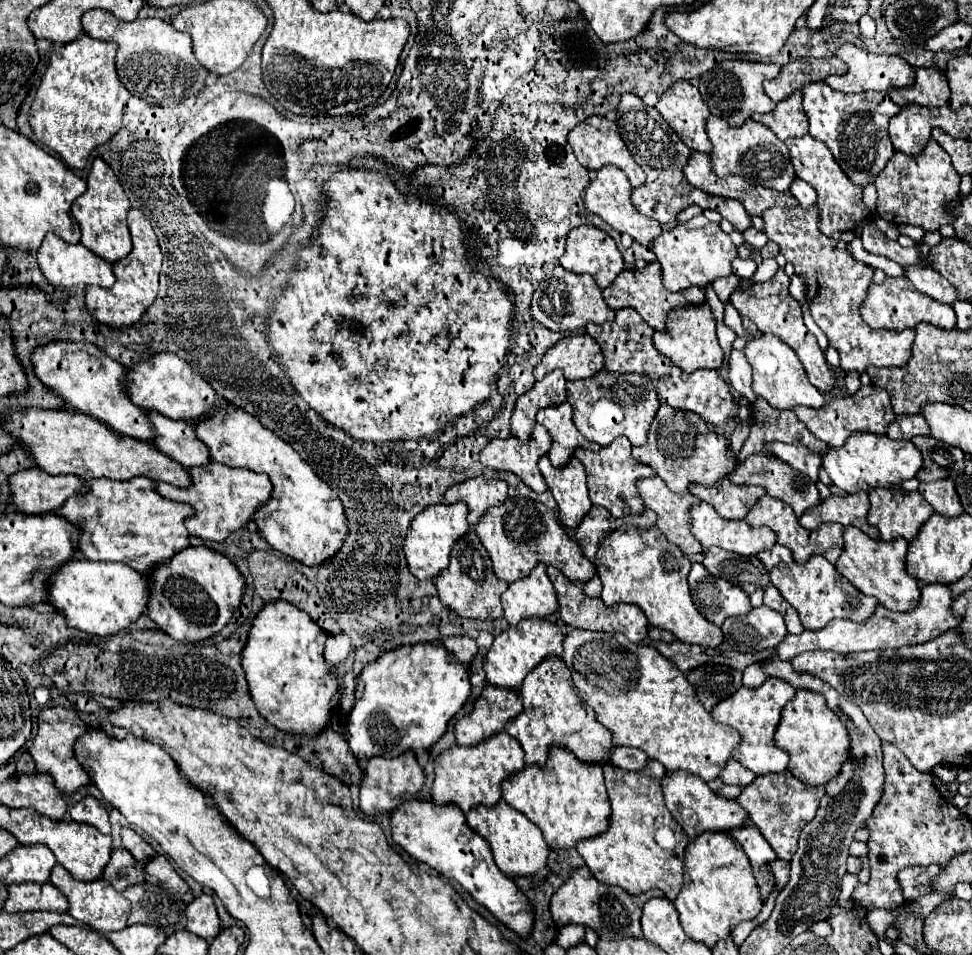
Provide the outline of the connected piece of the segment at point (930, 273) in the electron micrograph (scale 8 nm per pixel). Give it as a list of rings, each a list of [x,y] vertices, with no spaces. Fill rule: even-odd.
[[[918,264],[904,266],[906,278],[918,288],[920,292],[928,292],[930,298],[942,302],[942,304],[954,304],[956,302],[956,290],[934,270],[934,268],[922,268]]]

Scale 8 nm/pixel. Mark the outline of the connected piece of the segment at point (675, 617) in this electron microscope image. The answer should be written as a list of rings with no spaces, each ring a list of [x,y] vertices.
[[[658,526],[616,528],[600,542],[596,552],[596,574],[602,580],[600,598],[606,606],[620,602],[636,604],[644,610],[650,626],[670,630],[678,640],[688,644],[718,648],[722,642],[722,630],[696,610],[686,582],[688,572],[690,560],[676,544],[670,544],[664,538]]]

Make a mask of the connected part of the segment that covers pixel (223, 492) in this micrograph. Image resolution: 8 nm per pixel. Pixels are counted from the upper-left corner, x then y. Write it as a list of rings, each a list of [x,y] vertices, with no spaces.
[[[210,460],[206,466],[190,468],[190,478],[192,484],[188,488],[176,488],[164,482],[156,482],[154,488],[162,498],[190,504],[196,512],[188,516],[184,524],[192,536],[206,540],[226,540],[230,532],[246,526],[256,508],[268,500],[268,494],[272,492],[272,484],[266,474],[256,474],[246,468],[230,468],[214,460]]]

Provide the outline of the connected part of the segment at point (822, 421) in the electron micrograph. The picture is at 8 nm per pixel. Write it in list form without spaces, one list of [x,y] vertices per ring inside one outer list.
[[[862,386],[856,394],[840,398],[840,400],[830,400],[826,402],[822,408],[808,408],[808,406],[798,406],[792,408],[792,412],[798,416],[798,420],[822,442],[826,442],[828,446],[840,446],[846,442],[846,438],[856,432],[874,432],[874,434],[886,434],[888,424],[896,418],[892,406],[890,406],[890,398],[888,392],[876,388],[876,386]]]

